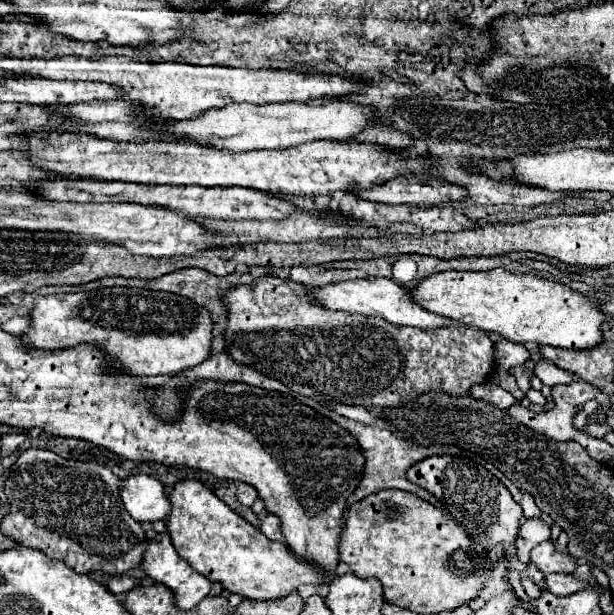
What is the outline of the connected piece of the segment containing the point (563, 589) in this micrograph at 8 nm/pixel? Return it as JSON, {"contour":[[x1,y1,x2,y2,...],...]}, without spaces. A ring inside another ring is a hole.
{"contour":[[559,572,559,574,545,576,545,586,547,586,549,592,553,592,557,596,567,596,567,594,573,594,573,592,579,592,579,590,587,588,589,582,581,580,581,578,575,578,573,574]]}

